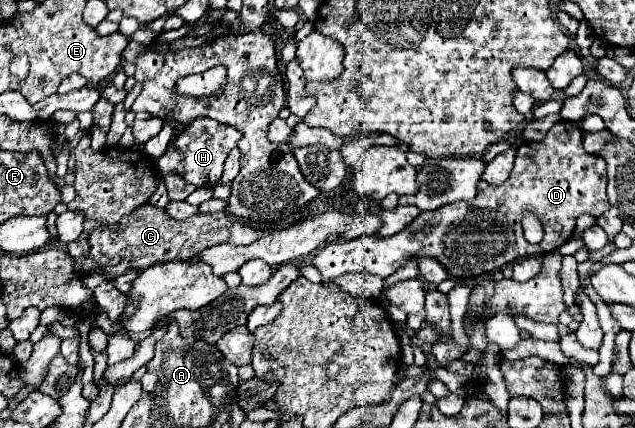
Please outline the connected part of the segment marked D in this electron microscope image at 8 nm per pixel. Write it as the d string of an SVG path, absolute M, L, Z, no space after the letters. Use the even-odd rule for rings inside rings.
M560 120L558 124L554 124L548 130L548 134L542 142L524 142L516 150L514 168L512 168L508 182L498 184L498 186L488 184L488 182L480 182L478 196L472 202L454 202L454 204L446 204L446 206L432 210L432 212L422 212L412 222L412 226L406 226L400 234L394 234L390 238L368 236L368 238L356 238L356 240L348 240L348 242L336 240L332 244L326 244L326 248L318 250L316 256L312 258L312 264L322 274L322 284L332 284L338 276L356 274L356 272L368 272L368 274L376 274L380 278L386 278L386 276L394 274L398 266L402 266L406 260L410 260L414 256L434 256L434 258L438 258L440 264L444 264L444 268L452 276L472 278L472 276L480 276L484 272L498 270L518 258L524 258L526 254L536 256L536 254L544 254L548 250L558 250L562 244L566 244L572 238L574 226L576 226L576 220L580 214L588 212L592 216L600 216L610 208L608 196L606 196L606 162L598 154L588 154L582 148L582 138L584 138L584 132L580 130L580 126L576 122ZM524 212L530 212L536 218L540 218L542 228L544 228L544 238L540 244L526 242L526 238L522 234Z

